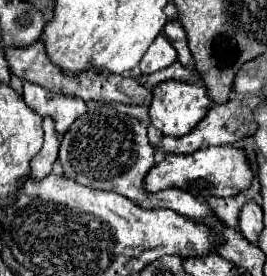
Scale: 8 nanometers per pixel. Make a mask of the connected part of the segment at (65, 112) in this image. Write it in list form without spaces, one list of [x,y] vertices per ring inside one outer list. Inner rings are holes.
[[[23,82],[23,100],[41,116],[51,116],[55,120],[55,128],[59,134],[67,132],[69,126],[87,112],[87,106],[81,98],[67,98],[65,94],[51,94],[49,90],[43,90],[43,86],[35,86],[33,82]]]

